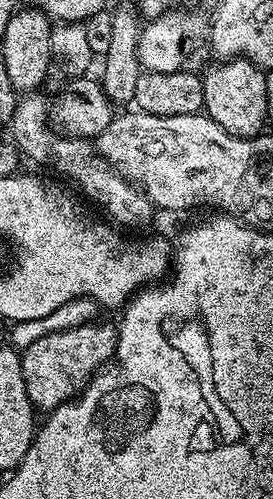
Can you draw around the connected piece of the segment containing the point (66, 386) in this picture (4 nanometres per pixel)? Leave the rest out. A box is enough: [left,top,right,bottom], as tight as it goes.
[21,322,118,412]

